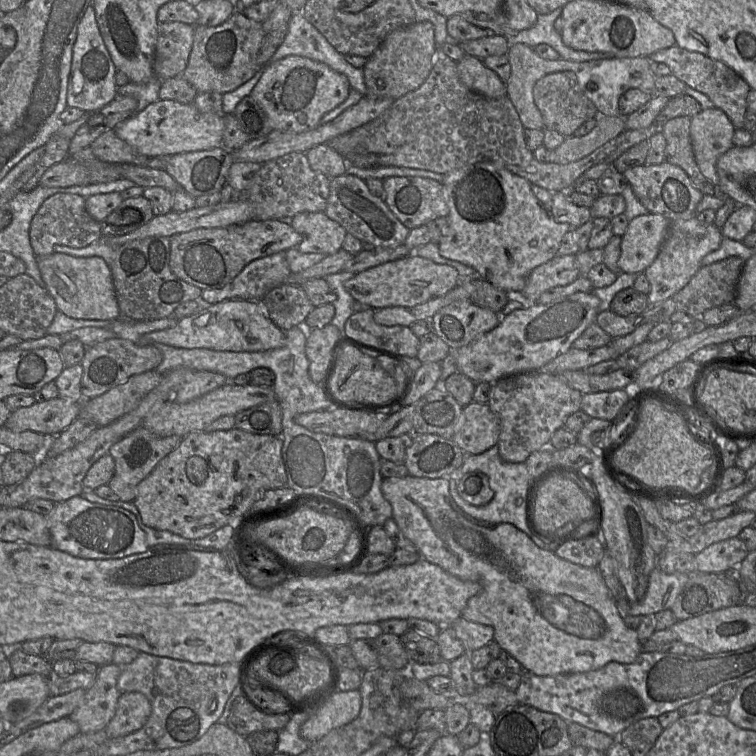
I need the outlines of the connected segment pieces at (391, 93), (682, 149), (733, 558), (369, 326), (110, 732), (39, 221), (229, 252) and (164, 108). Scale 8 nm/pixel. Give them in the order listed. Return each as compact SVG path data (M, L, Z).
M416 21L390 32L363 67L367 96L394 100L418 89L428 77L437 52L434 26Z
M676 117L668 120L660 129L665 141L665 161L685 171L695 188L703 195L713 195L716 186L700 171L694 157L690 140L690 117Z
M739 537L723 540L695 555L695 569L703 573L734 572L748 551Z
M374 309L354 312L346 321L343 334L365 346L401 356L416 357L420 340L410 327L384 326L375 322Z
M122 693L115 715L104 729L108 739L125 736L142 728L149 719L151 710L151 703L143 693Z
M57 193L43 202L30 226L30 242L37 257L53 254L55 245L84 248L102 237L101 225L88 214L85 201L80 195Z
M253 219L226 228L199 228L170 238L171 271L181 280L203 290L223 288L251 261L287 251L301 243L293 227L278 220Z
M159 99L118 124L114 131L138 153L152 159L221 147L224 128L224 115L202 113L194 103L182 104Z

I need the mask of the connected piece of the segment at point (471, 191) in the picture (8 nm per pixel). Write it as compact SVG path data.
M483 161L474 163L463 168L453 170L443 176L444 177L441 182L443 187L443 197L449 207L449 215L447 235L442 237L437 243L439 254L444 258L455 260L472 267L476 271L477 277L488 281L496 288L504 290L510 295L519 294L525 287L527 278L531 271L534 268L548 262L557 255L557 250L560 246L562 237L569 229L571 229L571 227L568 223L559 223L554 220L551 212L546 210L532 193L532 184L528 180L513 174L509 170L501 167L500 165L496 165L493 162Z

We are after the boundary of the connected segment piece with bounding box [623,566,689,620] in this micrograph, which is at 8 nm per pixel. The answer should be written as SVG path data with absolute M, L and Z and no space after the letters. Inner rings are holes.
M656 566L650 573L647 591L642 600L629 604L625 595L623 620L625 614L654 615L662 610L670 609L688 579L689 574L667 574Z

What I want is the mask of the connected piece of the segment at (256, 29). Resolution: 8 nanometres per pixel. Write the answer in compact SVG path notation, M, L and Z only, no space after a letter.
M235 11L224 23L216 27L195 26L195 35L183 77L198 93L234 91L257 72L256 59L265 39L262 23Z

